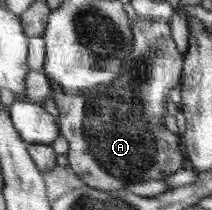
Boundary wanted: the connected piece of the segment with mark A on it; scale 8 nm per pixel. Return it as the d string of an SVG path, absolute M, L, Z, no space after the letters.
M144 20L132 27L132 54L124 62L122 76L110 84L100 84L99 87L88 88L76 95L68 95L51 79L52 104L60 134L68 141L68 162L86 185L102 191L124 190L131 182L148 182L163 180L162 176L170 176L174 172L187 167L184 149L177 134L170 132L164 126L164 116L167 114L170 102L170 91L180 85L183 73L184 56L178 52L166 20Z

